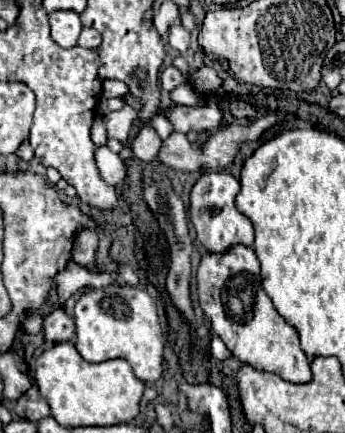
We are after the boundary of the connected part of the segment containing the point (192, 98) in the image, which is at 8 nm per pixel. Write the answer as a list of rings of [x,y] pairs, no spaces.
[[[180,85],[174,91],[170,91],[170,99],[174,105],[198,105],[198,95],[190,85]]]

